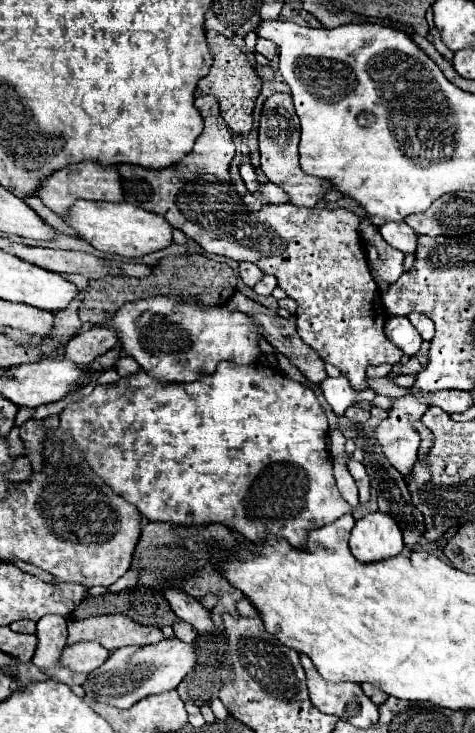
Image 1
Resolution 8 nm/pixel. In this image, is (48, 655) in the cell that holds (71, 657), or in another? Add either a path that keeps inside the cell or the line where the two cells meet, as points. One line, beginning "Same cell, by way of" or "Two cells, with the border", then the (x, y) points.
Two cells, with the border (67, 644), (63, 645), (63, 650), (59, 657), (60, 666), (87, 675)

